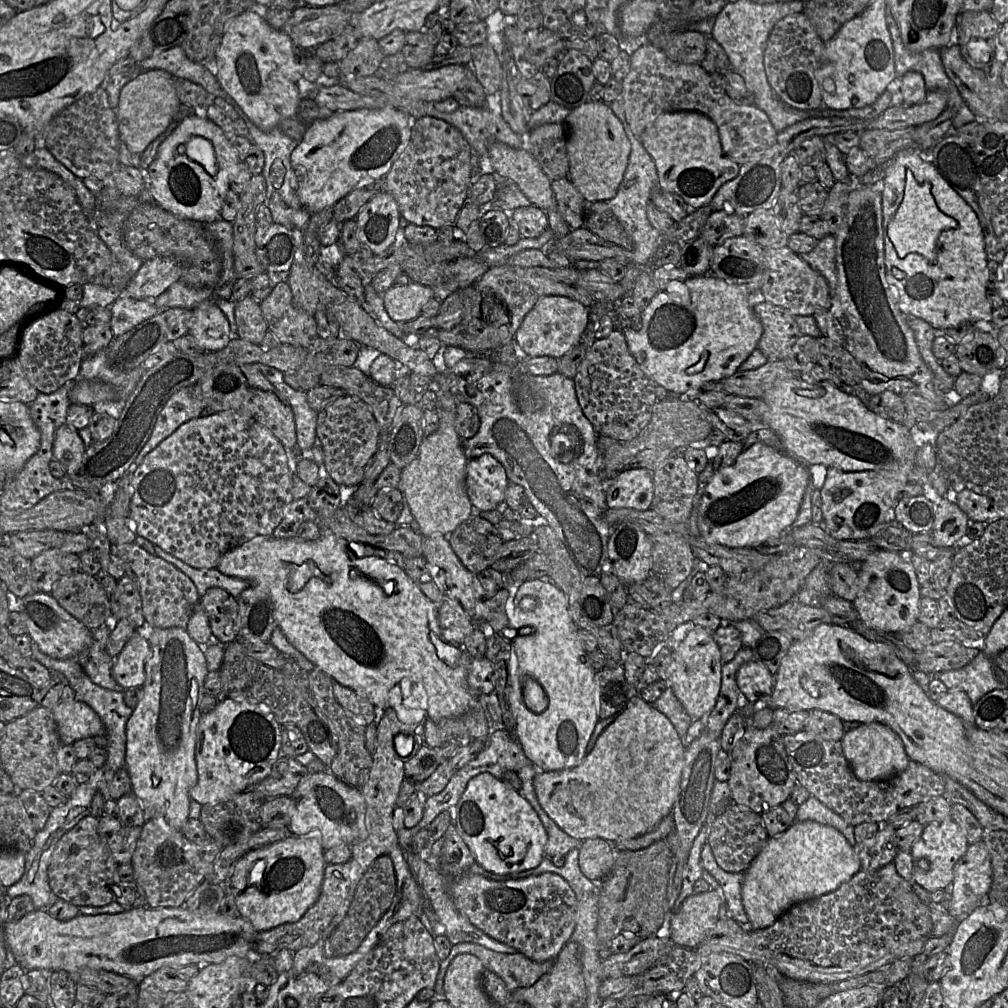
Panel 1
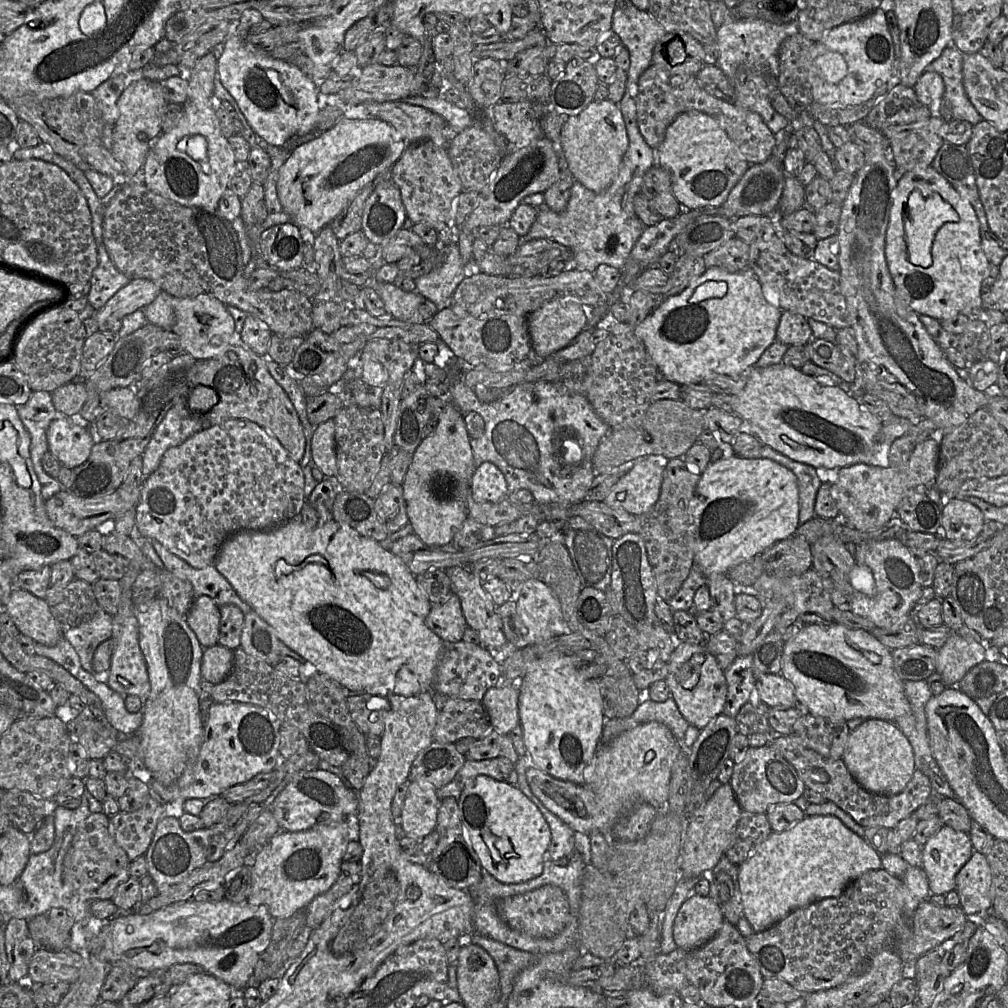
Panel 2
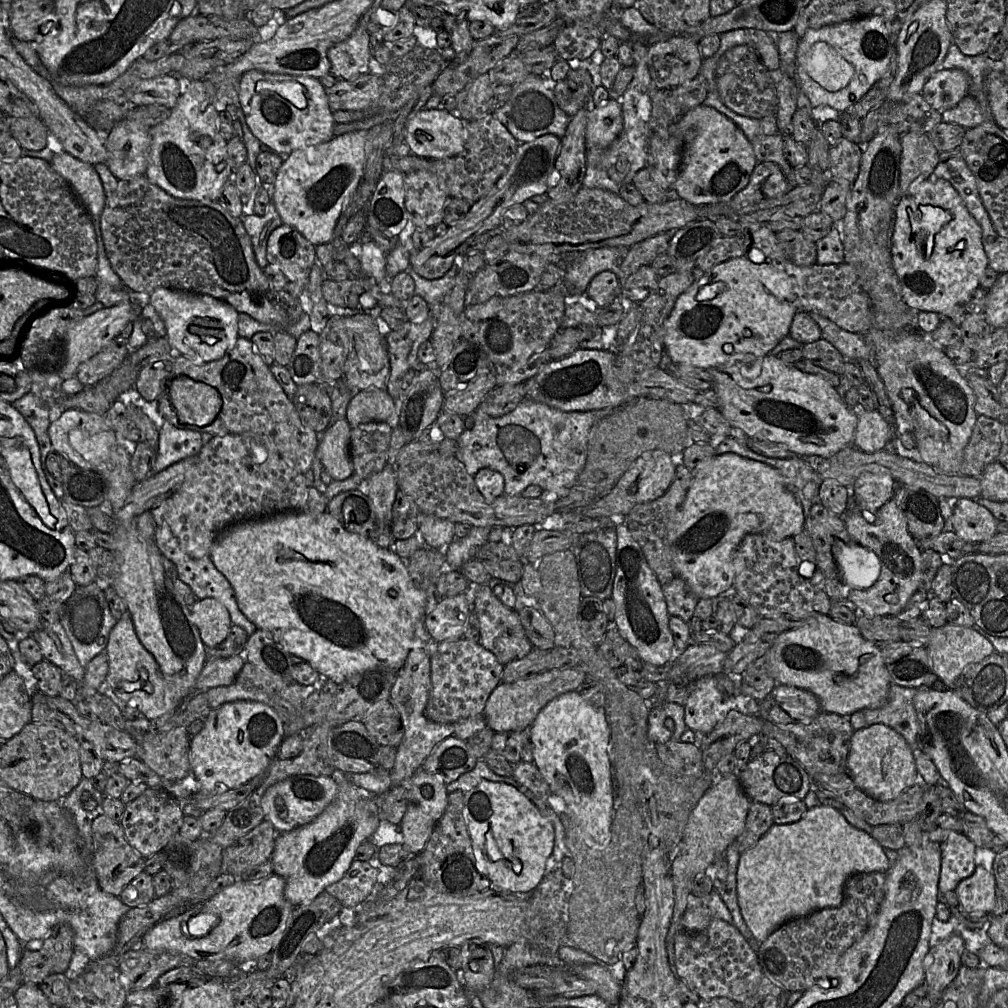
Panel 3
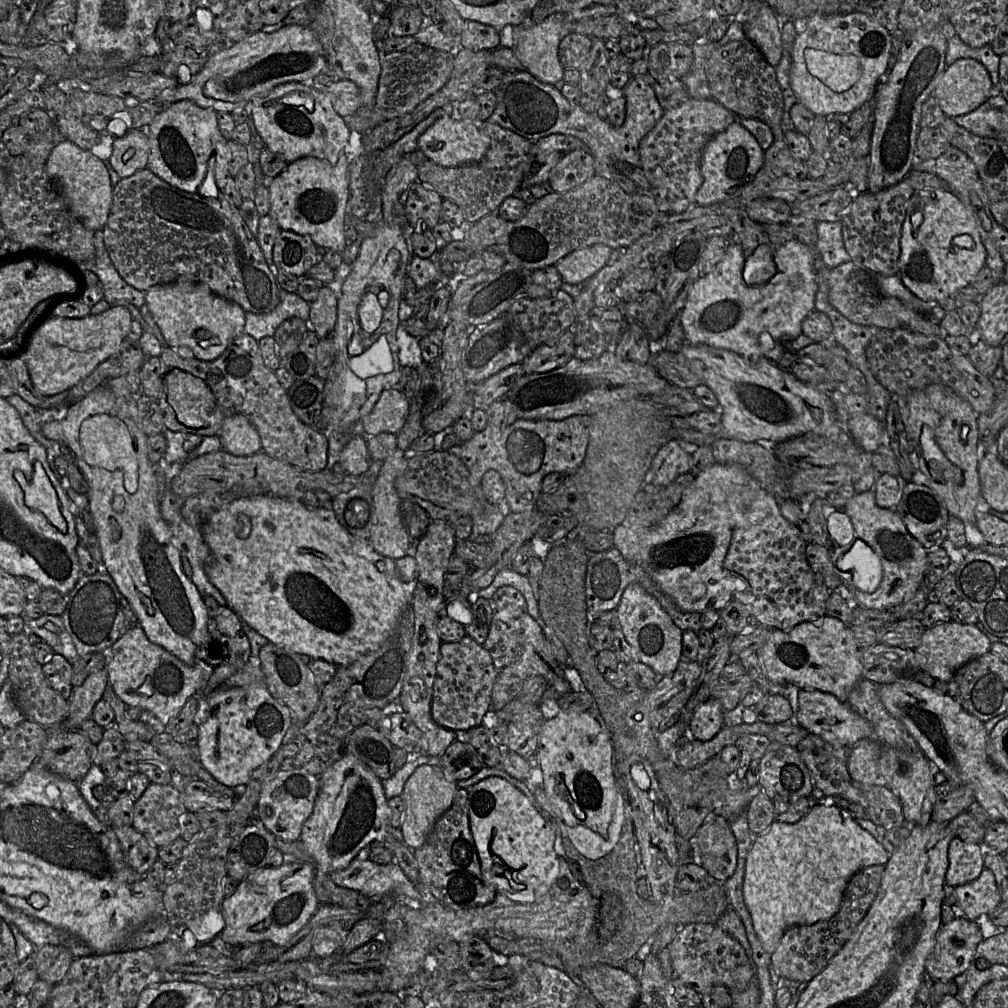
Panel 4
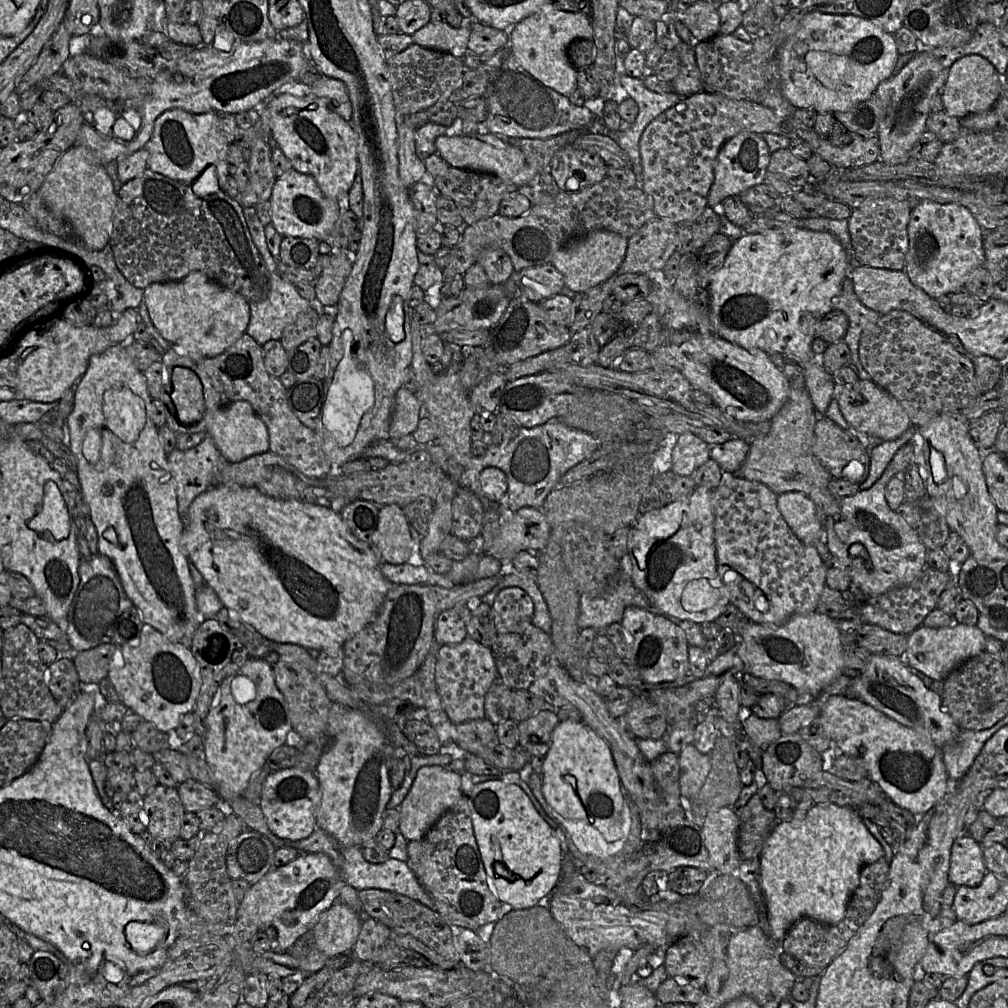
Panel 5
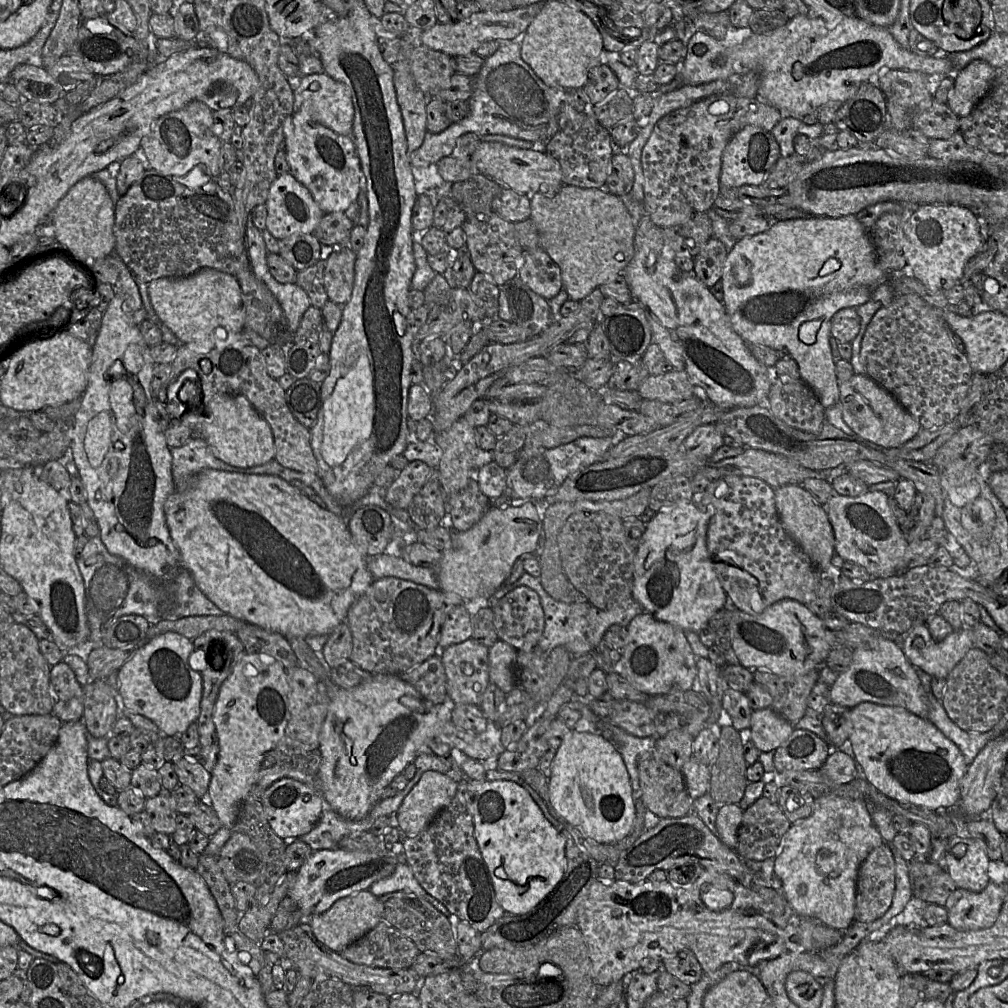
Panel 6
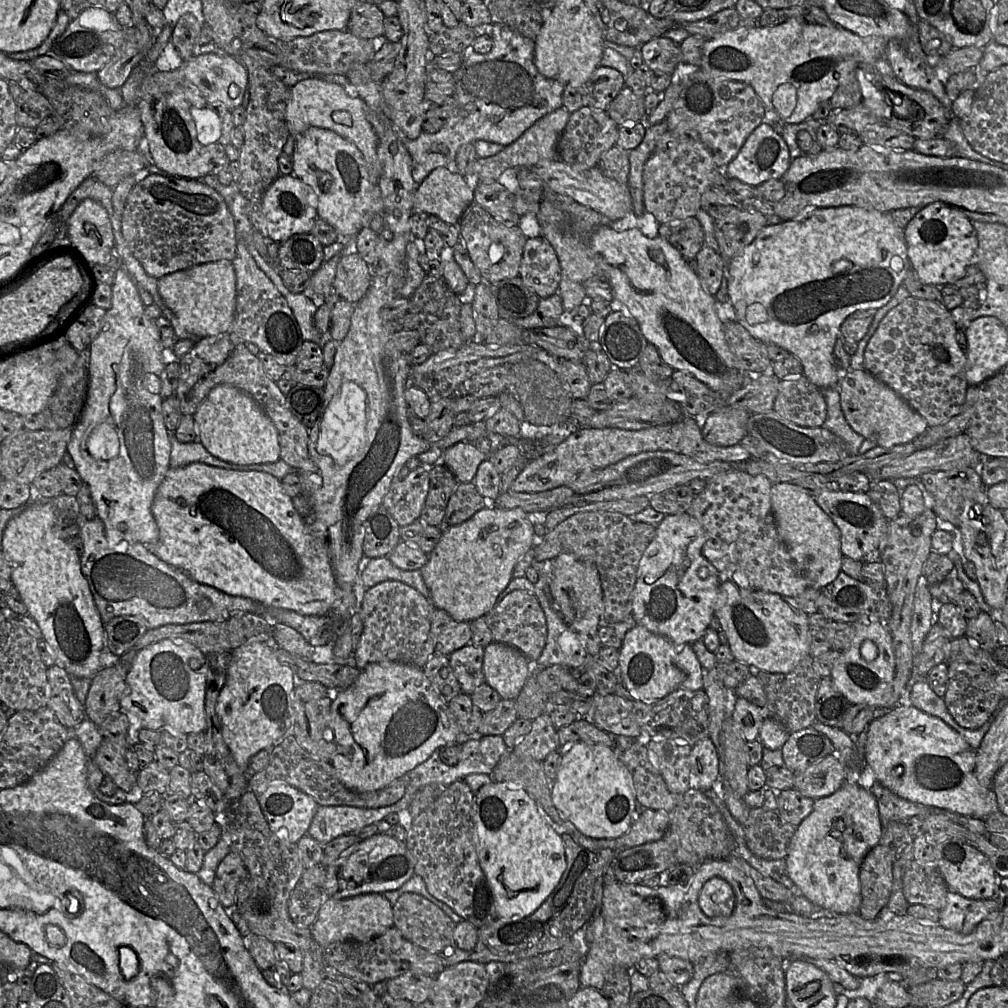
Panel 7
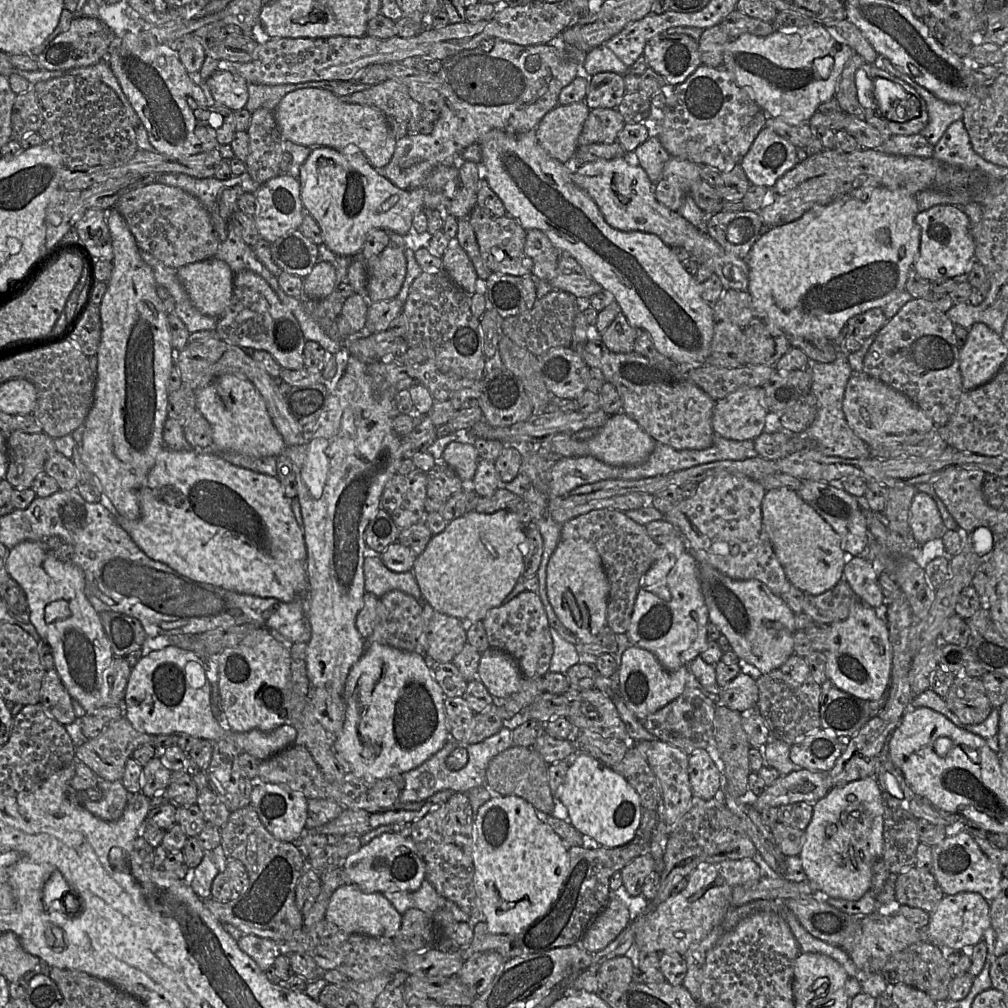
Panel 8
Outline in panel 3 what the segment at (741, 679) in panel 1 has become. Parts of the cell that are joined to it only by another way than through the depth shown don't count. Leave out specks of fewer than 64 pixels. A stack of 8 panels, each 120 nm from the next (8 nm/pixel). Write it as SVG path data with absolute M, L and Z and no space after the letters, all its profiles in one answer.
M777 684L770 696L795 722L809 723L822 712L818 698L804 689Z

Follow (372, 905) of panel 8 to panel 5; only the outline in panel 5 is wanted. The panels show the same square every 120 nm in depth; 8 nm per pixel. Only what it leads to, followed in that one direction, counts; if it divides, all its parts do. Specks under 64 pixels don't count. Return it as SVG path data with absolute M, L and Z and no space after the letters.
M334 903L312 928L317 948L329 958L349 955L359 936L362 918L347 905Z

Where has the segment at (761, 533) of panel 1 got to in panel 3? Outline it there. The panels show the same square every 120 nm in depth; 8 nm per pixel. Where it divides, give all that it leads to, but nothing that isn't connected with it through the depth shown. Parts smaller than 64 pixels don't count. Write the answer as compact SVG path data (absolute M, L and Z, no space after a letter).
M725 453L721 455L713 455L710 459L704 462L693 472L691 485L688 489L685 501L681 509L675 515L675 522L671 530L668 533L668 541L671 549L671 555L673 560L673 567L677 576L685 580L690 590L696 595L698 599L711 598L718 599L720 596L725 596L733 588L735 569L733 564L733 558L736 549L743 540L743 538L752 533L763 533L774 540L782 540L784 538L792 538L795 535L801 533L805 529L806 516L798 503L795 496L787 489L783 477L780 472L774 467L758 462L755 460L741 457L734 453Z

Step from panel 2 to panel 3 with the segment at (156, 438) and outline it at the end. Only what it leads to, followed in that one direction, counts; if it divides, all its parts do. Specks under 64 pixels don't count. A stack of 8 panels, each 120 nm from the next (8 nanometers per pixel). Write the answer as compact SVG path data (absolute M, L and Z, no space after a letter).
M164 421L159 430L152 473L160 472L187 457L198 455L203 446L201 434L195 430L178 428Z

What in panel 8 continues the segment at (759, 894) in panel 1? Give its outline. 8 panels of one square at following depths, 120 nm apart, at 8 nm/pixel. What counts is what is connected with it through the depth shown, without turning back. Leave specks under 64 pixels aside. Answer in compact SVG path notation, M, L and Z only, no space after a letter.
M866 777L832 787L813 806L812 819L804 830L804 842L799 854L807 882L824 897L849 901L859 900L870 891L872 868L883 856L883 804L881 791L874 777Z

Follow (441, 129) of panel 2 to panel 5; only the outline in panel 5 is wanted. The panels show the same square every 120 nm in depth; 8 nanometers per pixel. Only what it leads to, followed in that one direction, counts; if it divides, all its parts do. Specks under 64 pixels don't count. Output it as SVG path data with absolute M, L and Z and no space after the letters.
M482 128L479 133L474 134L441 135L436 139L435 146L437 153L451 167L493 174L511 181L519 187L534 183L537 175L535 169L527 166L525 155L519 148Z

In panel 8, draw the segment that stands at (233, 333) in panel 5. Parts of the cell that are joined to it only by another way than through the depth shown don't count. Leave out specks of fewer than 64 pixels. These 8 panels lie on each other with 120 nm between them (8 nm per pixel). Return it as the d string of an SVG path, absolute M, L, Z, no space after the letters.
M215 257L177 269L177 277L192 304L202 313L219 319L228 308L234 273Z

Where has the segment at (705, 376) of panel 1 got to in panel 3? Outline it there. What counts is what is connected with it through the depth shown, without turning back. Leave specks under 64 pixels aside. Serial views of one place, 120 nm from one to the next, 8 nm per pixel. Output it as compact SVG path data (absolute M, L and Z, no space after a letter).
M741 256L720 263L706 272L701 272L698 267L694 270L694 274L696 278L694 283L678 297L664 325L664 350L667 352L674 365L686 364L711 370L721 366L730 366L735 363L749 364L770 355L770 352L777 346L780 340L789 335L793 317L800 310L797 310L795 306L797 296L793 292L792 281L784 271L778 271L766 261L754 263Z

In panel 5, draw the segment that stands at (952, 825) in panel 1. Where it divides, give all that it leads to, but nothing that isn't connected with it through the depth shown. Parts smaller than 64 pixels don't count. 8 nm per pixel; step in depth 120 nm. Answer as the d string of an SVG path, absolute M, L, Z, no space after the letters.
M969 834L958 837L951 847L949 881L956 887L977 887L986 871L981 845Z

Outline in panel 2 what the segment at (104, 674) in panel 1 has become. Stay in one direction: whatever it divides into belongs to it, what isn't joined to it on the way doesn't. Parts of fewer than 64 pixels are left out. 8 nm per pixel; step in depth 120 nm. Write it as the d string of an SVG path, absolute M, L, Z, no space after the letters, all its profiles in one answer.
M102 608L85 622L75 627L65 627L64 636L75 649L84 670L94 673L92 667L96 648L114 633L114 617Z

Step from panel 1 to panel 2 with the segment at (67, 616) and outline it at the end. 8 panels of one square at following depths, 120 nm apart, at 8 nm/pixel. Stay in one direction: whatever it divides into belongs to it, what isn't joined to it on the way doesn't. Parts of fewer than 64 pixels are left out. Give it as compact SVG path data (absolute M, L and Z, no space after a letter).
M13 589L4 610L21 634L35 642L54 646L63 637L65 627L53 616L44 598L24 589Z

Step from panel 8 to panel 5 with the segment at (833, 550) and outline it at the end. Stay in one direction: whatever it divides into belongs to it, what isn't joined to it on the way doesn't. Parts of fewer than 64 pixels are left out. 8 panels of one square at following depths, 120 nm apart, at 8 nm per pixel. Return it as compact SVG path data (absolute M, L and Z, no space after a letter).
M797 491L779 494L777 506L790 529L804 543L814 545L824 537L816 506L808 495Z

